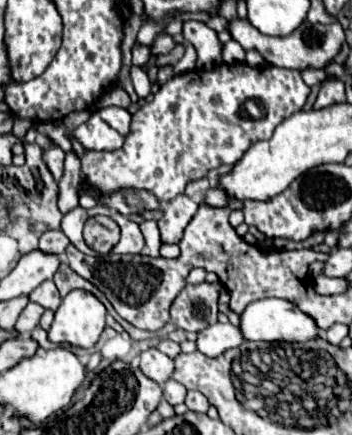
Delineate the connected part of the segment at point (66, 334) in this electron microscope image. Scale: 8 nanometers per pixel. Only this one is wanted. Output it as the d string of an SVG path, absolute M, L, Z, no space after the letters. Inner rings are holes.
M71 291L55 311L49 339L75 347L93 347L105 329L107 309L89 291Z

